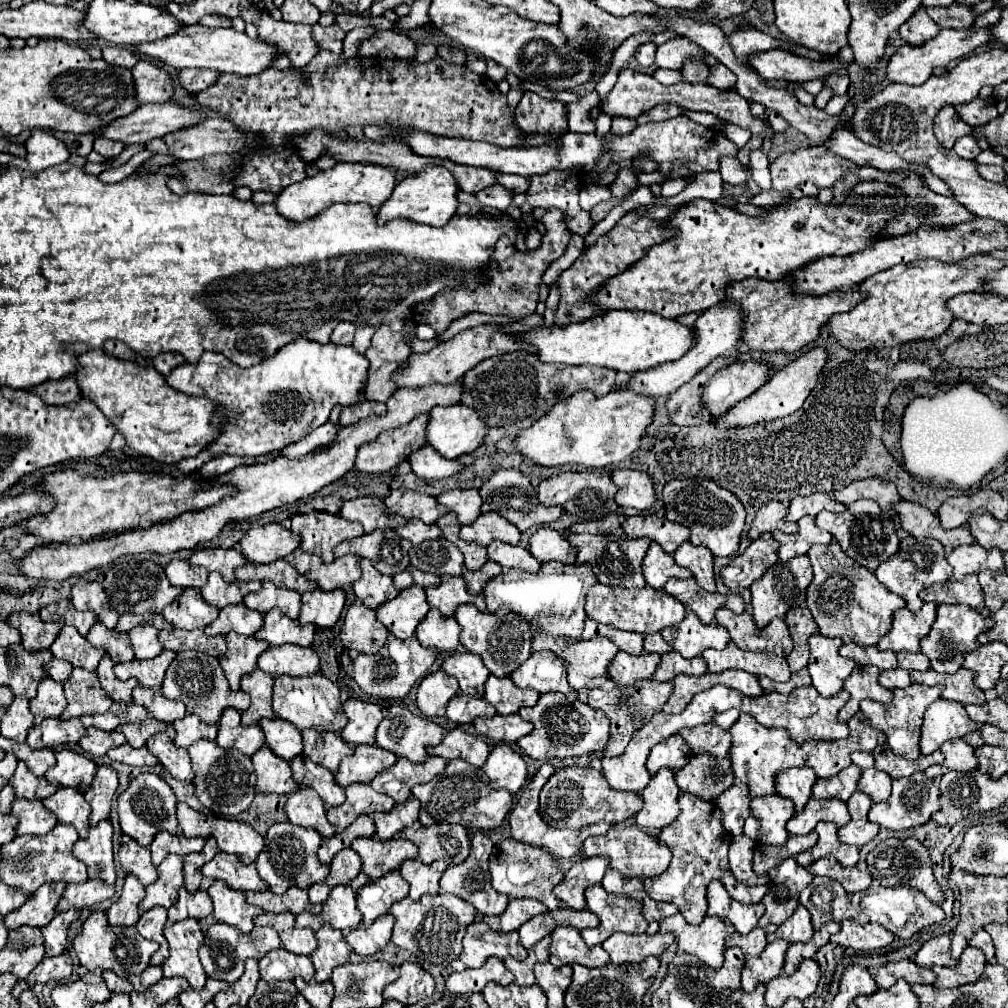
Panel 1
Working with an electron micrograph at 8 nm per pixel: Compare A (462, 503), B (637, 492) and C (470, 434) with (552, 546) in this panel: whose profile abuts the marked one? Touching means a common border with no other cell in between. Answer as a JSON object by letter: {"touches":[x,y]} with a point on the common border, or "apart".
{"A":"apart","B":"apart","C":"apart"}

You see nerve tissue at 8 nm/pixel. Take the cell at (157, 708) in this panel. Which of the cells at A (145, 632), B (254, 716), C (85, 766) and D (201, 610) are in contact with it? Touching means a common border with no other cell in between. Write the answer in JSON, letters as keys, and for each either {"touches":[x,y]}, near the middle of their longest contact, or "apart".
{"A":"apart","B":"apart","C":"apart","D":"apart"}

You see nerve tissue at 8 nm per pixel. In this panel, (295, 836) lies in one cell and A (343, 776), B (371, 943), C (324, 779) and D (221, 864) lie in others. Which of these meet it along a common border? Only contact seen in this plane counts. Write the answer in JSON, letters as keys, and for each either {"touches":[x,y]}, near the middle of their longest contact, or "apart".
{"A":"apart","B":"apart","C":"apart","D":{"touches":[260,876]}}

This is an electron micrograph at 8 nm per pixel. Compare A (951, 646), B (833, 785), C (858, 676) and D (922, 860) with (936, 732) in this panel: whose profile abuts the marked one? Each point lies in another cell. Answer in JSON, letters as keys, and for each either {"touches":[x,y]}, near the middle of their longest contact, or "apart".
{"A":"apart","B":"apart","C":"apart","D":"apart"}

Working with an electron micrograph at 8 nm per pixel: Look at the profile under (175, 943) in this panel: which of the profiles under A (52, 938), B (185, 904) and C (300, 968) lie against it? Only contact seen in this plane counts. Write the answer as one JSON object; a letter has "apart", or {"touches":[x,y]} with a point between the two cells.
{"A":"apart","B":{"touches":[184,919]},"C":"apart"}

